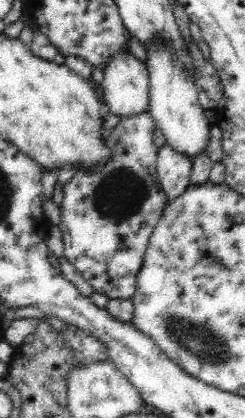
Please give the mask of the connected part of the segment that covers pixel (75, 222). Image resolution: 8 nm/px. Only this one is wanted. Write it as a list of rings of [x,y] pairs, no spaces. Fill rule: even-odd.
[[[148,109],[119,117],[109,134],[102,136],[110,150],[107,160],[89,172],[79,163],[73,178],[62,184],[63,199],[58,204],[62,255],[95,292],[108,298],[133,296],[148,238],[169,201],[156,172],[155,127]]]

